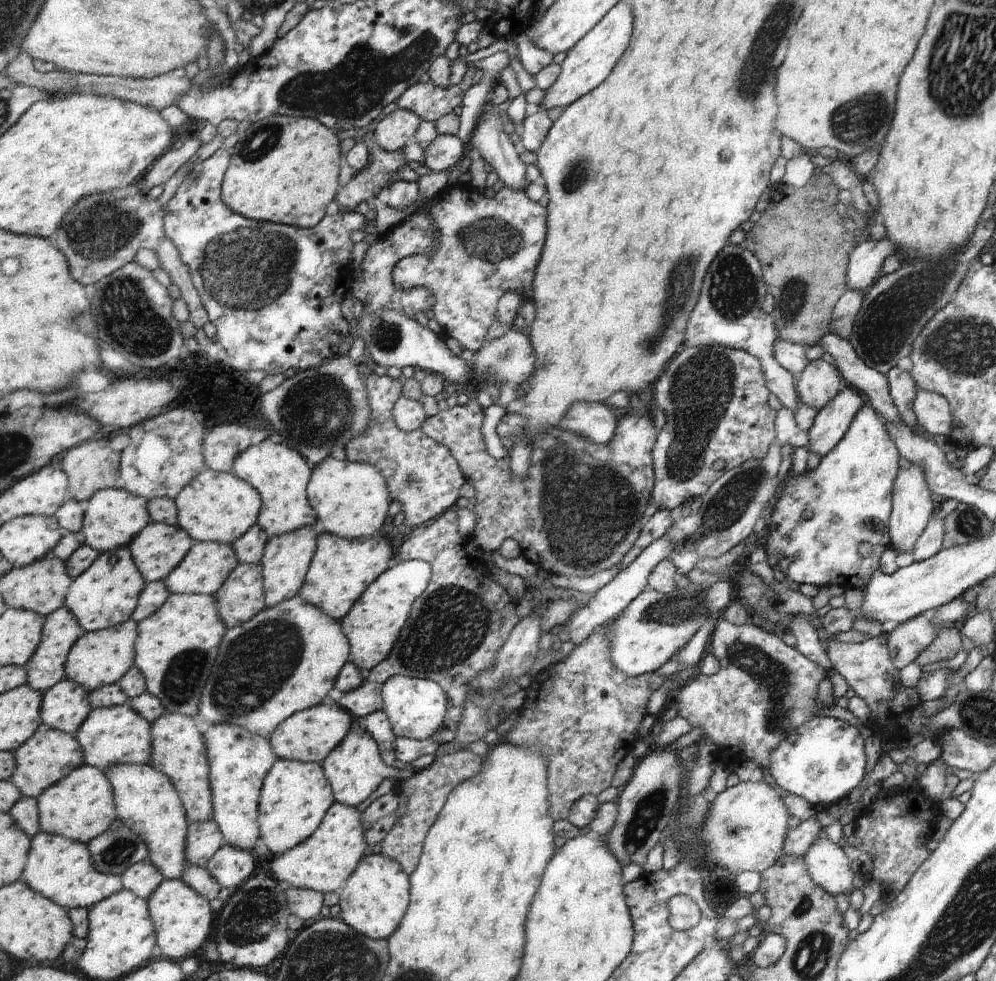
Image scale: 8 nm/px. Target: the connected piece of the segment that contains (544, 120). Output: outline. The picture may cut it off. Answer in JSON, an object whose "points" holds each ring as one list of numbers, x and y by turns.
{"points":[[543,108,531,110,521,126,521,149,534,153,539,152,541,146,543,146,543,141,547,140,547,135,553,123,553,120,549,118,549,114]]}

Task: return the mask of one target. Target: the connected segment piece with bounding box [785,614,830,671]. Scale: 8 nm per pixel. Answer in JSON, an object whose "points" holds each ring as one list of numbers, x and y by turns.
{"points":[[803,614,795,615,785,630,795,638,795,650,797,652,824,671,829,670,830,660,827,658,824,648,819,644,817,631,809,624,807,618,803,618]]}

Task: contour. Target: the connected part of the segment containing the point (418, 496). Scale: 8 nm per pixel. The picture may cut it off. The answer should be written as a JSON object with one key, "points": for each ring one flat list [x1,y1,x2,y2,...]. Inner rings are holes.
{"points":[[372,373,365,378,365,384,369,389,371,418,365,434,359,434,349,442,344,457,371,464,383,474,393,500,400,504,407,526,421,526,453,509,461,498,461,488,468,482,456,457,446,445,429,438,422,429,405,432,397,426,393,409,403,396,403,383,387,375]]}

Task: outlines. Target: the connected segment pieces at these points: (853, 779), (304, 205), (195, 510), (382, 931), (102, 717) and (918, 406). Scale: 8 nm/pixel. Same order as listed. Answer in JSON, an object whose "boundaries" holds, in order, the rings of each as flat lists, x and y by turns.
{"boundaries":[[[813,716,771,750,767,770,777,787,801,797,816,809,825,810,843,803,847,794,863,780,863,739,857,727,839,718]],[[275,115,252,125,231,149,231,166,222,185,222,198,235,212,261,222,315,228,327,216,327,206,339,190,342,148,336,131,309,117]],[[205,468,176,498,178,525,195,541,221,542,232,545,255,524,263,507,263,499,256,488,234,473,221,473]],[[379,852,365,856,339,891,340,918,373,940,388,940,400,927,411,904,412,881,403,866]],[[129,702,115,707,93,709,75,736,83,746,87,765,95,766,104,773,117,764,153,764,152,724]],[[916,388,911,410,918,425,929,434,949,437,952,430,952,414,947,401,937,393]]]}

